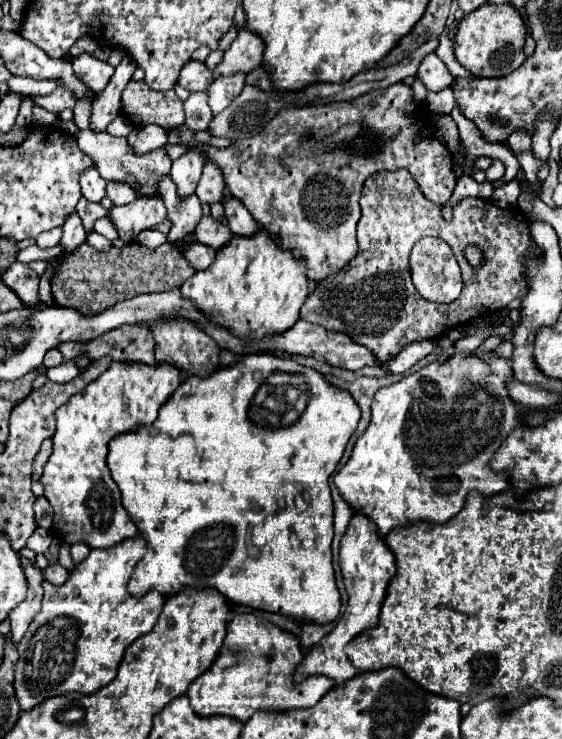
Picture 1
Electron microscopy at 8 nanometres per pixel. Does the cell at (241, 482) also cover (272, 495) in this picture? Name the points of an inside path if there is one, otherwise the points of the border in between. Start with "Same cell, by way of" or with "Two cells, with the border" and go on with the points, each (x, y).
Same cell, by way of (256, 493)

